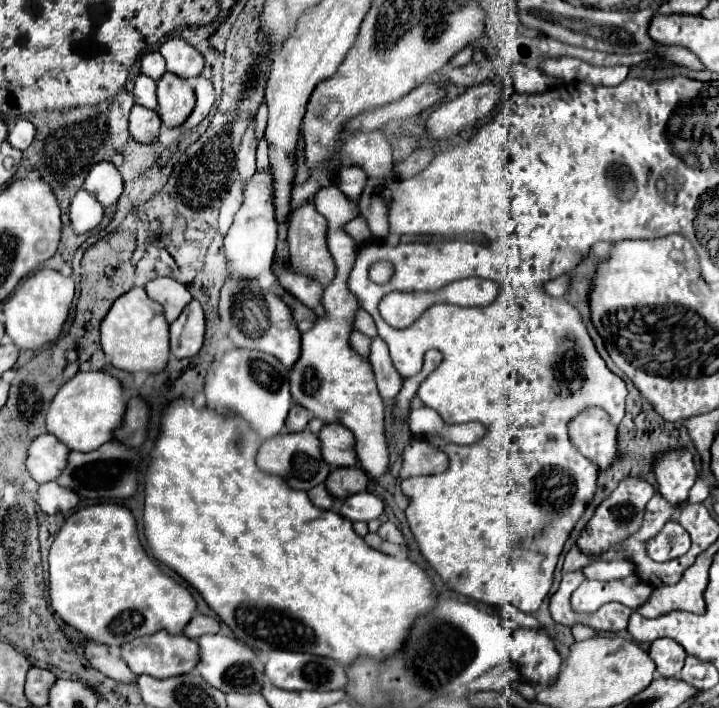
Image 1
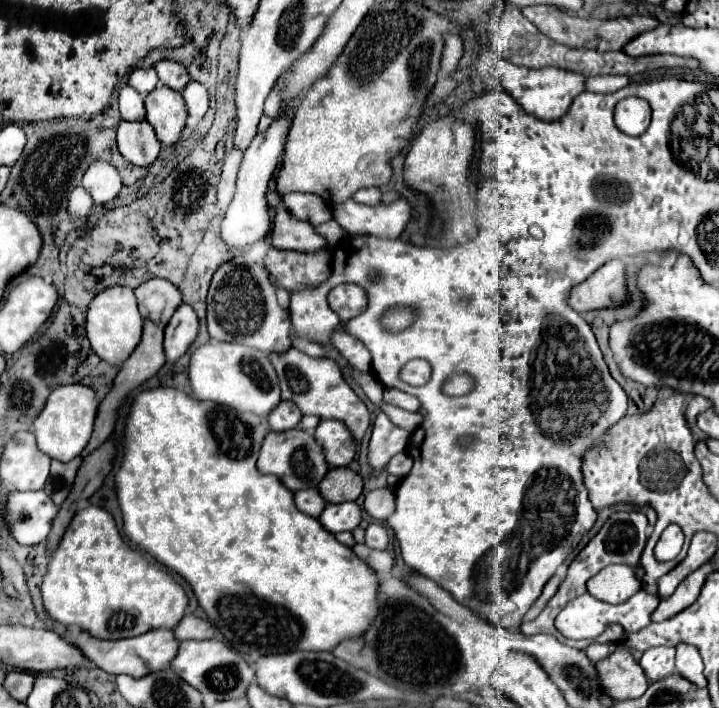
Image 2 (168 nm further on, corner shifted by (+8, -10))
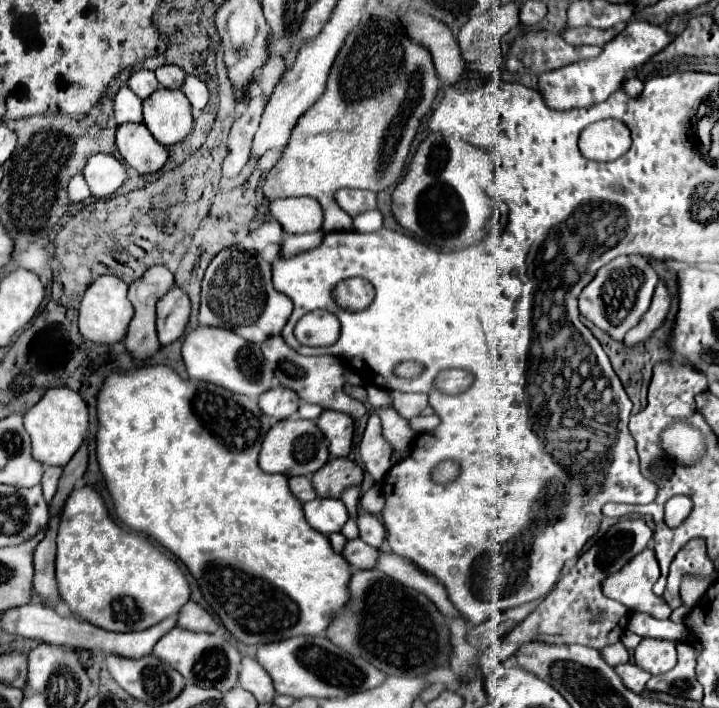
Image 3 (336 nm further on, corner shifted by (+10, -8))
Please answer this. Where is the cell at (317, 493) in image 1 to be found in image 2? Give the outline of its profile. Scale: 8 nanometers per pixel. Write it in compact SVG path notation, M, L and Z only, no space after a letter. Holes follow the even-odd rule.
M310 487L310 489L300 489L294 493L294 501L296 501L296 507L306 513L306 515L312 515L312 517L318 517L318 513L326 507L326 501L318 495L318 489Z

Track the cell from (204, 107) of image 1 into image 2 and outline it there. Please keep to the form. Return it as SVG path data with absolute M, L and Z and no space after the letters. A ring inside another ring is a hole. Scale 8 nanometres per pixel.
M190 81L182 89L182 97L186 101L188 115L202 119L202 115L208 111L208 91L206 91L206 87L198 81Z

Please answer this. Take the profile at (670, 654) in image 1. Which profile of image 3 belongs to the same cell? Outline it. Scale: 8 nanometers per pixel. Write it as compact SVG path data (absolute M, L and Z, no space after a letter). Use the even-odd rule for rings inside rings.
M642 639L634 651L636 665L650 675L660 675L676 665L676 643L666 639Z

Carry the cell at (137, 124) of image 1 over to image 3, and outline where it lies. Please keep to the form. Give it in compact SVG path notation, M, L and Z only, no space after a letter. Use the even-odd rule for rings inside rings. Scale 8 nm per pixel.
M122 123L116 131L116 147L128 167L138 173L156 173L168 159L168 149L152 137L144 123Z

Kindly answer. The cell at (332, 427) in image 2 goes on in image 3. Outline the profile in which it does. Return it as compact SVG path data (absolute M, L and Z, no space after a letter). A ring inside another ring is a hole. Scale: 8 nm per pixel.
M322 411L318 417L318 429L328 439L330 457L348 457L354 435L354 421L350 415L340 411Z

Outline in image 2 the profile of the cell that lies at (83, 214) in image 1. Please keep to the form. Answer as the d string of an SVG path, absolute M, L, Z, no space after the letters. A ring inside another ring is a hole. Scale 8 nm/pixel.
M74 187L72 193L70 193L70 205L68 205L68 211L72 217L88 217L88 213L92 211L92 197L88 195L88 191L84 187Z

